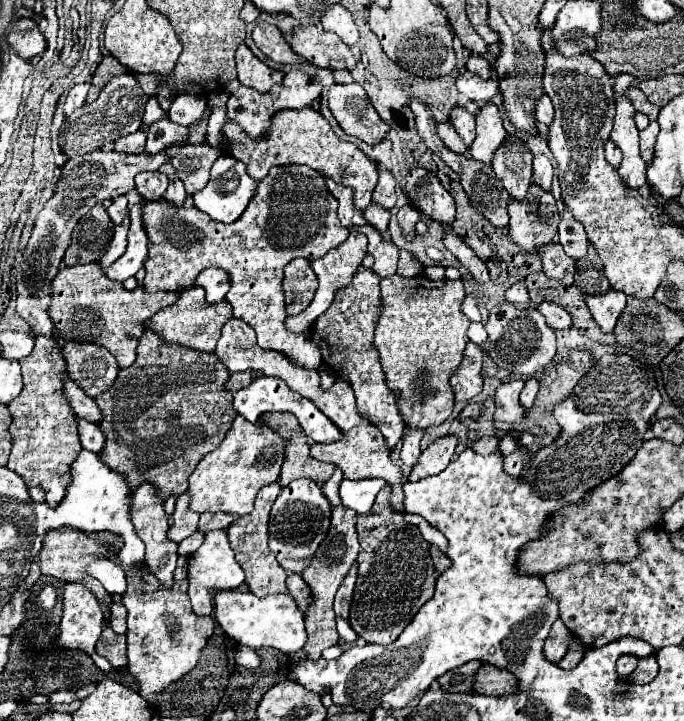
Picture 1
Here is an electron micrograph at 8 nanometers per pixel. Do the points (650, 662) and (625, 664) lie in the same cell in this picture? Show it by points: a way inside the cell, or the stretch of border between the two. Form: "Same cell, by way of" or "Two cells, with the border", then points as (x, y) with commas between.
Two cells, with the border (629, 680), (629, 678), (632, 676), (632, 673), (634, 673), (636, 667), (638, 666), (639, 658)

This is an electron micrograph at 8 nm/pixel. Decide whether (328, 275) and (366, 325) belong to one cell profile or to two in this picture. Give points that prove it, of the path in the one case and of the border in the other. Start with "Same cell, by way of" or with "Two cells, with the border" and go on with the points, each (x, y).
Two cells, with the border (309, 332), (314, 321), (321, 317), (324, 311), (328, 310), (337, 292), (341, 288), (350, 285), (354, 275), (362, 266)

